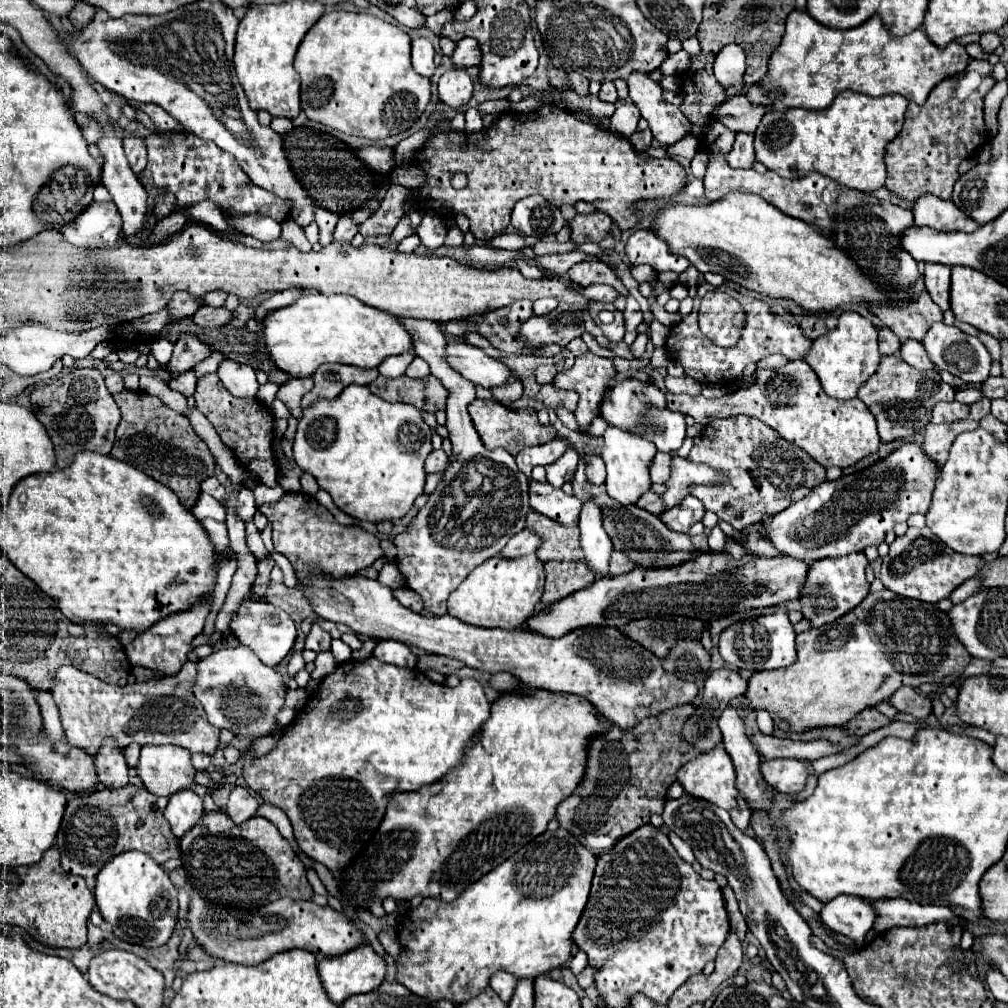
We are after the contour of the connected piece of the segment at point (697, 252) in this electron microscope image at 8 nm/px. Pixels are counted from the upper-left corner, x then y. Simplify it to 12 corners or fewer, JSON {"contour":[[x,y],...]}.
{"contour":[[749,192],[671,204],[655,234],[805,314],[915,302],[815,226]]}

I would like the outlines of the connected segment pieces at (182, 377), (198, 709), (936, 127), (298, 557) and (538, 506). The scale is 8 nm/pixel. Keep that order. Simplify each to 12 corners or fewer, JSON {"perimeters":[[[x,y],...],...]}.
{"perimeters":[[[193,370],[177,374],[169,386],[185,396],[195,392],[197,376]],[[73,666],[51,696],[71,746],[113,738],[213,756],[219,728],[179,674],[113,686]],[[991,64],[957,100],[957,78],[909,104],[887,144],[885,188],[949,200],[959,164],[983,142]],[[305,492],[261,504],[299,580],[353,576],[383,556]],[[529,480],[535,512],[575,526],[581,502],[547,482]]]}

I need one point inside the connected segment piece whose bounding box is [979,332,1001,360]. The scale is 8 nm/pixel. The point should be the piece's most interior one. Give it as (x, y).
(993, 346)

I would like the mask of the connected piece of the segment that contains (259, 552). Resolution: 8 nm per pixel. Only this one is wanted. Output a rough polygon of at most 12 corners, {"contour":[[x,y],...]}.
{"contour":[[247,522],[247,548],[257,560],[265,556],[259,530]]}

